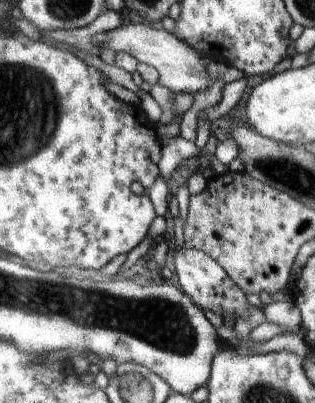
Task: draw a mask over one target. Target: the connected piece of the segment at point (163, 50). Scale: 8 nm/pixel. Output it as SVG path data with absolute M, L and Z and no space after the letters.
M126 24L111 31L106 31L102 36L102 46L113 52L126 52L132 54L140 63L148 64L156 68L159 74L159 83L172 90L176 94L196 94L212 86L213 81L206 76L206 65L209 59L202 55L196 48L186 44L184 40L166 31L161 25Z

